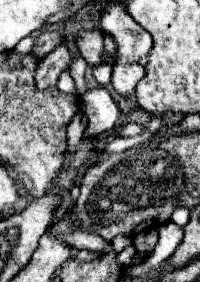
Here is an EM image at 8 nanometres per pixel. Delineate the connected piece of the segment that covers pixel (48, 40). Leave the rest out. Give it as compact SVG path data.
M57 30L37 34L37 44L35 44L35 50L33 50L31 54L35 54L35 58L41 60L41 58L47 56L49 52L53 52L59 42L61 42L61 34L59 34Z

